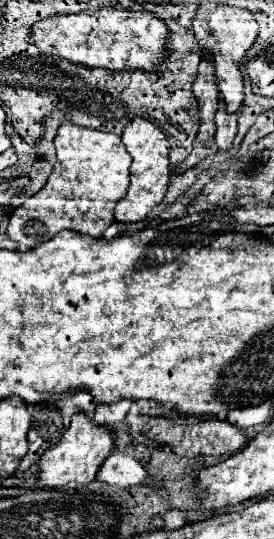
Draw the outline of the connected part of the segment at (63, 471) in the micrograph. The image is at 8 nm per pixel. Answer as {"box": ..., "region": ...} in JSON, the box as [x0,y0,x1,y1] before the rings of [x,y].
{"box":[37,415,113,491],"region":[[[77,415],[71,421],[69,431],[65,431],[63,441],[57,443],[57,447],[51,447],[41,455],[37,461],[39,467],[39,477],[37,477],[37,489],[45,491],[61,491],[63,487],[73,487],[73,485],[89,485],[107,455],[113,451],[113,433],[107,427],[95,425],[95,421],[87,419],[85,415]]]}

